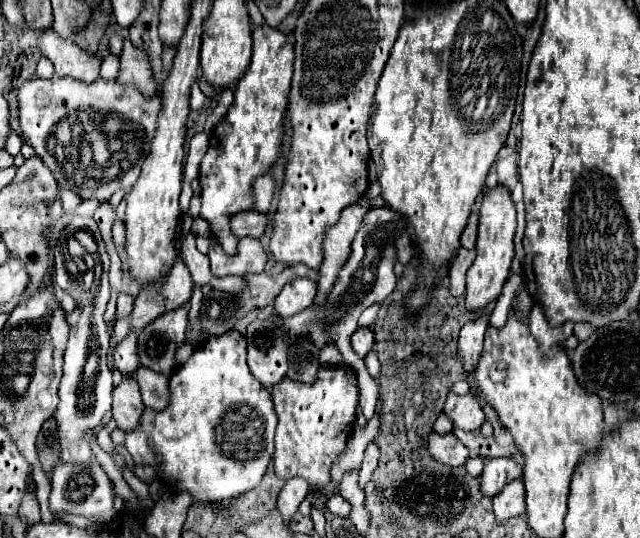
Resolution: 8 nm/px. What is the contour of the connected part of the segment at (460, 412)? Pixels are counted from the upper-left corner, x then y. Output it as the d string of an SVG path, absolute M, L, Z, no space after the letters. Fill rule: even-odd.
M449 391L445 401L445 415L451 417L455 425L459 425L465 431L479 431L481 423L485 419L485 413L481 409L481 401L473 393L457 395Z

